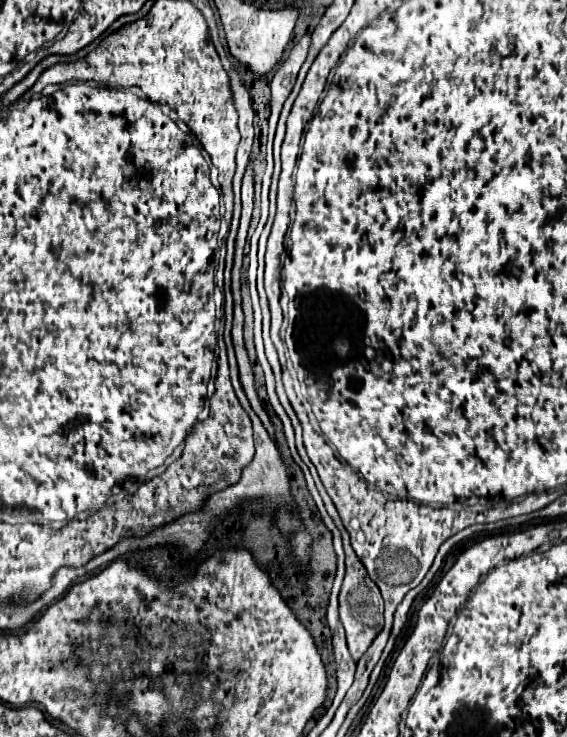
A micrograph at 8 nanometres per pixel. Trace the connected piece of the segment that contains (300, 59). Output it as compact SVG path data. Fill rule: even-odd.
M304 35L292 49L290 57L280 65L280 69L274 73L274 79L272 79L272 101L270 101L270 107L272 107L272 117L276 119L280 115L280 109L286 101L286 97L290 95L294 83L296 83L296 75L306 59L306 53L308 53L308 45L310 45L310 35Z

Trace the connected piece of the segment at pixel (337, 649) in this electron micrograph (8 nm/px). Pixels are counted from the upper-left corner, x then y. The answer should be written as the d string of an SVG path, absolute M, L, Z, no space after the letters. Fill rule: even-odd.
M334 633L332 639L334 645L334 657L336 657L336 675L338 675L338 689L336 695L332 699L332 705L328 709L338 709L342 697L346 695L346 691L350 689L352 681L354 681L354 671L356 671L356 663L352 661L348 647L346 647L346 637L344 633Z

